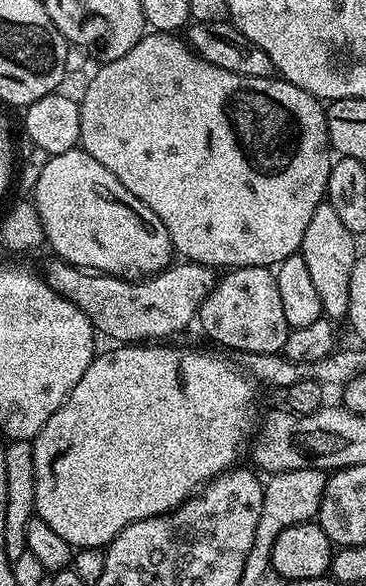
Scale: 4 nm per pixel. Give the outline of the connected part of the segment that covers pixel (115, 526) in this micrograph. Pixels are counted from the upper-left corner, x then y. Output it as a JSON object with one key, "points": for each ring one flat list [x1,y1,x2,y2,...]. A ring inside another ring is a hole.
{"points":[[117,345,112,349,114,351,105,351,98,354,91,361,91,365,87,365,87,373,83,373,83,377,79,377,79,385,75,385,75,389,71,389,71,393,65,399,65,404,56,411,47,421,47,425,43,425,43,429,37,434,36,439,32,440,33,456,35,457,35,515,47,525,51,525,51,529,55,529,55,533,59,533,59,537,63,537,63,541,67,541,75,549,82,547,99,547,106,548,109,542,119,534,127,525,131,525,140,519,147,517,155,517,162,515,168,511,173,511,179,504,184,503,190,495,194,494,198,489,205,486,209,480,220,475,222,471,228,471,234,466,233,463,237,459,237,454,241,451,241,446,245,443,245,438,254,434,255,428,259,423,259,415,257,419,257,391,254,380,250,378,244,370,232,367,225,359,220,359,217,355,212,355,209,351,192,351,189,347,165,347,169,345]]}

